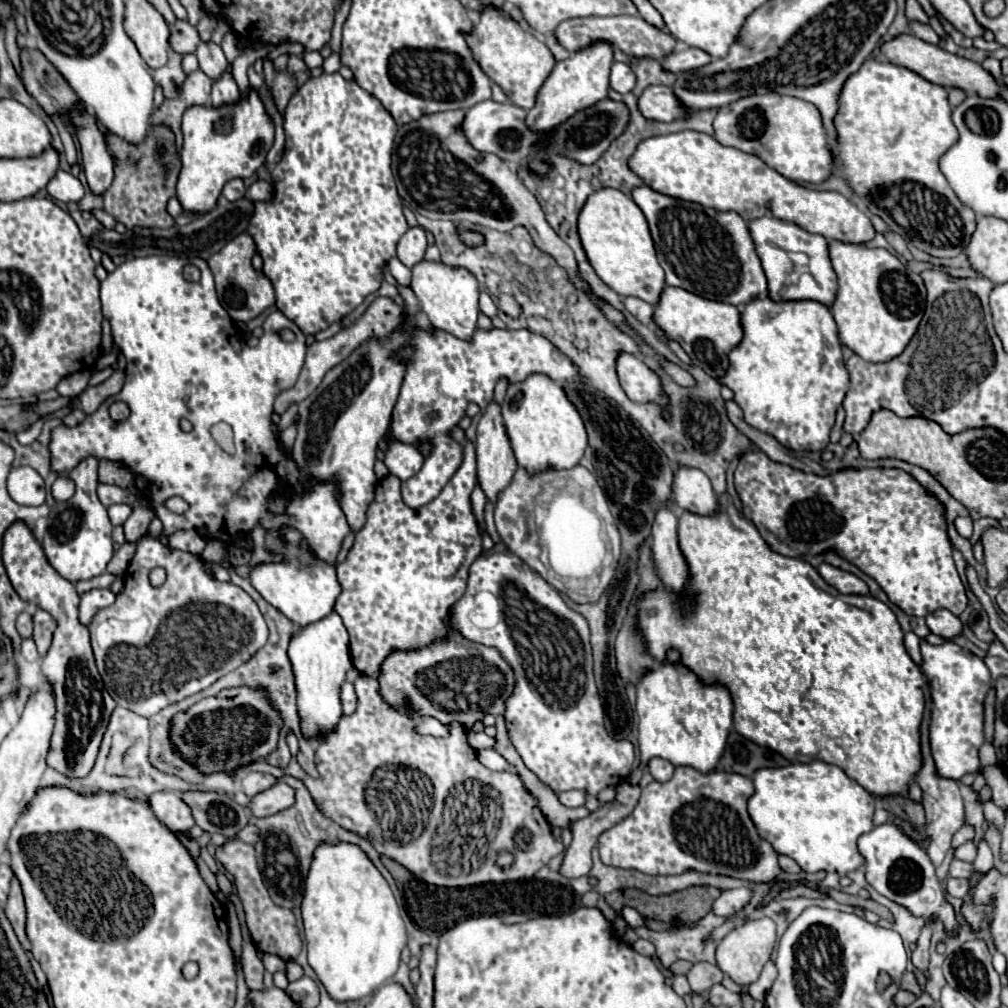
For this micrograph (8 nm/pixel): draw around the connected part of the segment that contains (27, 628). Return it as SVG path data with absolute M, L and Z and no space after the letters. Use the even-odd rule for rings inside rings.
M21 613L19 619L17 619L17 631L23 639L29 639L31 637L31 631L33 631L33 621L31 621L31 615L29 613Z

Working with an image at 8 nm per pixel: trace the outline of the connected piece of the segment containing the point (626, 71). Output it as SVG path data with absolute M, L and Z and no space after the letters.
M613 63L613 67L611 67L611 87L617 93L629 93L635 87L635 73L627 63Z

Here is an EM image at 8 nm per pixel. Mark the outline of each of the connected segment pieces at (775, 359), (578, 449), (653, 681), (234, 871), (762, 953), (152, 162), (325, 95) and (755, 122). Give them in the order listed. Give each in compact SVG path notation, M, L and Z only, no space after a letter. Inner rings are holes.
M767 297L751 299L741 311L743 339L729 353L729 369L717 383L727 385L735 393L735 403L743 411L743 419L775 437L791 451L821 451L829 443L829 431L835 425L835 413L841 407L849 375L837 339L837 325L831 309L819 301L775 301Z
M529 375L523 383L509 385L501 403L501 415L515 461L519 467L525 467L529 475L533 475L533 471L573 469L579 465L587 447L585 425L565 391L545 375Z
M669 649L665 659L653 671L637 681L638 748L640 765L626 781L639 784L649 759L663 757L677 765L691 765L703 773L717 767L733 723L733 701L729 691L719 683L703 683L697 673L681 663L677 649Z
M231 839L225 845L217 847L215 859L235 877L235 887L237 887L239 899L243 901L243 907L245 907L247 927L251 931L251 937L253 937L257 949L263 953L273 953L273 955L293 961L301 953L301 937L299 937L299 931L295 925L295 915L289 909L277 907L269 899L269 893L263 885L263 879L261 879L261 873L257 867L257 857L255 857L253 845L241 843L239 839Z
M769 917L749 919L745 925L733 929L727 937L717 943L717 965L719 969L731 977L735 983L747 987L759 979L763 965L769 961L771 951L775 947L775 923Z
M149 127L147 139L141 145L129 145L111 133L105 133L105 141L115 159L115 179L109 191L103 193L103 209L127 229L141 225L141 221L143 227L173 227L173 219L165 211L167 201L175 195L181 169L173 133L167 127Z
M323 73L319 77L311 77L309 81L305 81L297 93L291 97L291 101L287 103L285 115L283 115L283 129L285 129L285 149L281 155L281 161L275 165L275 169L271 171L271 179L273 179L273 197L269 201L255 201L255 209L253 209L253 219L249 219L249 227L247 233L253 237L255 247L257 247L257 255L261 255L263 259L263 273L265 277L273 283L275 289L275 305L277 309L291 319L305 335L315 335L321 329L327 329L329 325L341 321L345 315L353 313L367 295L375 293L381 283L383 283L383 273L387 267L387 261L391 257L395 257L395 249L399 243L399 237L407 231L407 221L403 215L403 205L401 205L401 197L397 193L393 175L391 175L391 147L393 147L393 137L397 133L397 125L393 121L393 117L385 111L385 107L369 93L365 93L355 81L345 81L339 73Z
M779 93L743 97L719 109L713 129L721 145L757 155L767 167L797 183L821 183L835 169L817 107L795 97Z

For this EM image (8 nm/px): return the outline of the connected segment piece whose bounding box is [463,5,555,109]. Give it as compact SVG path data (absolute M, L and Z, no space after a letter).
M493 5L483 7L479 23L471 29L471 33L463 33L463 35L479 67L493 83L497 83L503 89L507 99L521 109L531 109L535 105L537 91L541 89L541 85L545 83L545 79L555 67L555 59L549 47L543 41L539 41L535 35L527 33L503 9L497 9Z

